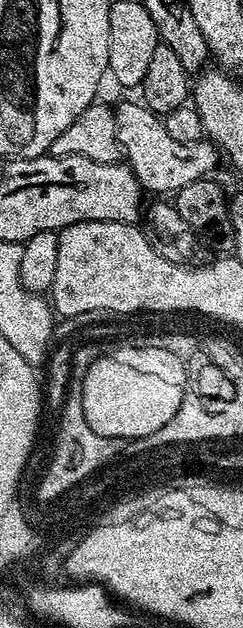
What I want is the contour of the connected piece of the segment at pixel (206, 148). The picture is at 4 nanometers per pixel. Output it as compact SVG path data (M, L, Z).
M143 102L124 103L115 108L116 140L120 142L120 150L126 160L126 166L134 173L141 188L148 191L169 191L175 193L190 185L190 181L198 181L213 174L216 162L222 159L221 152L215 143L201 141L183 143L174 141L170 133L166 133L164 120L154 114Z

